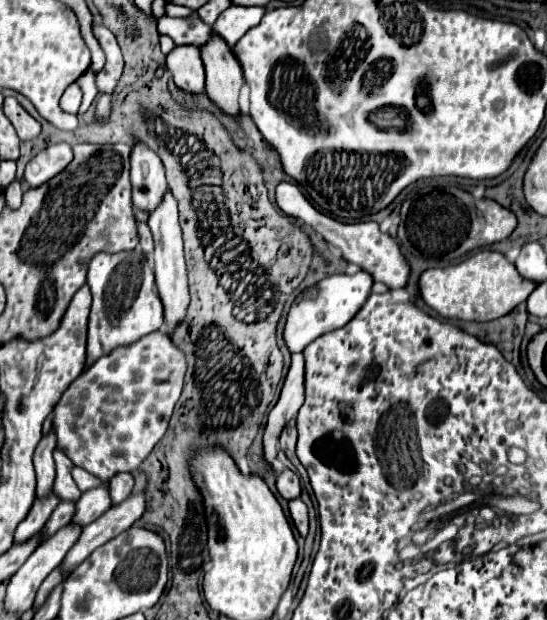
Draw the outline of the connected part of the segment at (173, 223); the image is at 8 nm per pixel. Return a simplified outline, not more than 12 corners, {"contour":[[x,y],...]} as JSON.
{"contour":[[177,202],[149,216],[167,332],[189,306]]}

